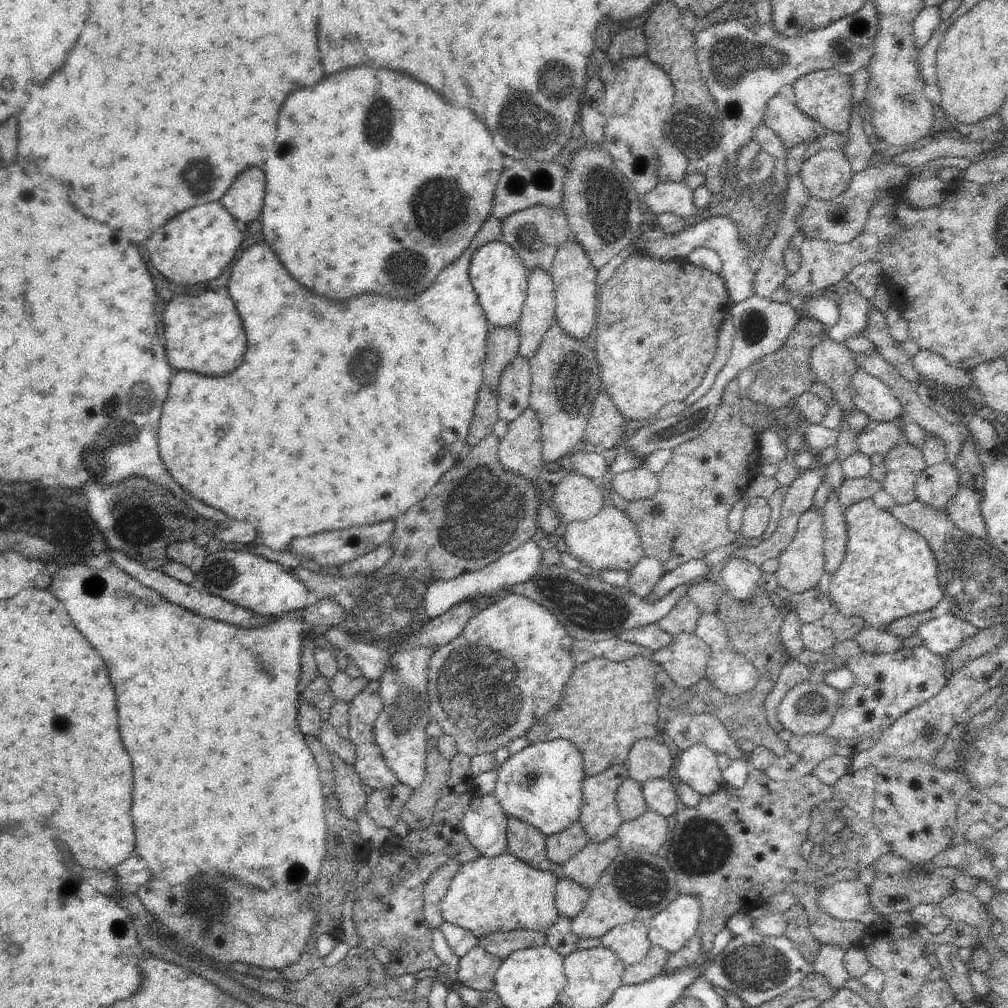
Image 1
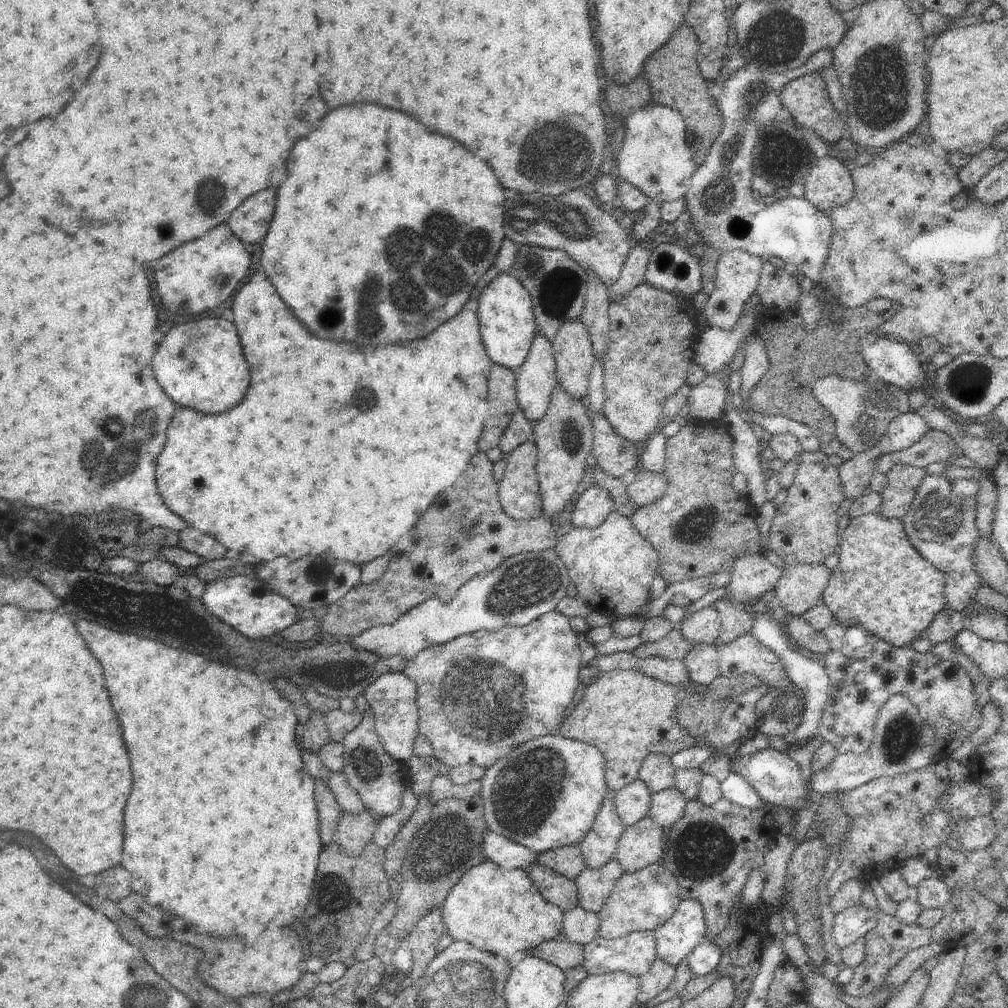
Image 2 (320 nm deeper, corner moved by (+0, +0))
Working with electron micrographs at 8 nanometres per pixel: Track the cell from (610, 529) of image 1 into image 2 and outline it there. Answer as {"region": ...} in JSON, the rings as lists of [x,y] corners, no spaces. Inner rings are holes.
{"region":[[[614,510],[604,524],[595,529],[572,527],[553,549],[568,568],[578,596],[588,600],[592,610],[610,616],[613,621],[641,616],[640,610],[648,604],[659,556],[650,542],[640,536],[630,517]]]}

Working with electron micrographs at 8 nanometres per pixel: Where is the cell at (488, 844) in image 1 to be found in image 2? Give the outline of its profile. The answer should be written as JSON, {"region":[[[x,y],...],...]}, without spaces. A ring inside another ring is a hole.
{"region":[[[490,830],[485,834],[483,851],[487,860],[495,862],[499,867],[522,869],[526,872],[537,858],[537,855],[524,845],[512,842]]]}

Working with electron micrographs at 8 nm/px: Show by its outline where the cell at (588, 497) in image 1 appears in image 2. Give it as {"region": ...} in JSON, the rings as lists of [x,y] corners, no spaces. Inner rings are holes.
{"region":[[[596,484],[585,490],[577,501],[569,523],[572,527],[595,529],[615,510],[610,493]]]}

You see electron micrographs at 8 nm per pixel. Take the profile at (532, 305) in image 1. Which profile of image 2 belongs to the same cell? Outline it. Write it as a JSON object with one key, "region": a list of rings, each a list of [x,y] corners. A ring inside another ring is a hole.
{"region":[[[538,331],[526,362],[523,363],[521,369],[517,372],[517,403],[519,409],[527,417],[528,422],[532,424],[533,430],[537,422],[544,418],[551,403],[553,390],[558,384],[557,366],[553,355],[552,343],[548,342],[548,339]]]}

